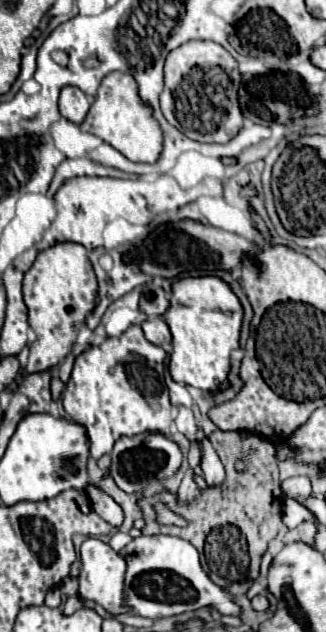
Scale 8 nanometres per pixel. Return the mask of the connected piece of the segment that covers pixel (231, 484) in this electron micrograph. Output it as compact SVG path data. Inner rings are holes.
M214 430L210 436L212 446L216 448L224 468L226 468L226 480L218 486L208 486L200 492L200 496L192 502L180 502L176 494L172 492L160 492L156 496L150 498L142 498L140 500L140 512L144 516L146 526L142 528L142 534L170 534L170 536L180 536L184 540L188 540L194 548L198 548L198 552L202 552L204 540L208 536L208 532L212 530L212 526L218 524L232 524L238 526L240 532L246 536L248 540L248 554L252 560L252 568L250 568L250 578L258 578L258 568L254 566L262 554L268 548L268 542L284 528L282 522L282 500L284 494L280 490L280 478L278 478L278 462L274 458L274 446L268 440L260 440L258 436L248 436L242 438L238 432L222 432L222 430ZM242 460L246 464L244 472L236 470L236 462ZM156 502L166 502L174 512L178 512L180 516L190 520L190 526L186 528L178 528L178 526L160 526L156 524L156 514L154 514L154 504Z

